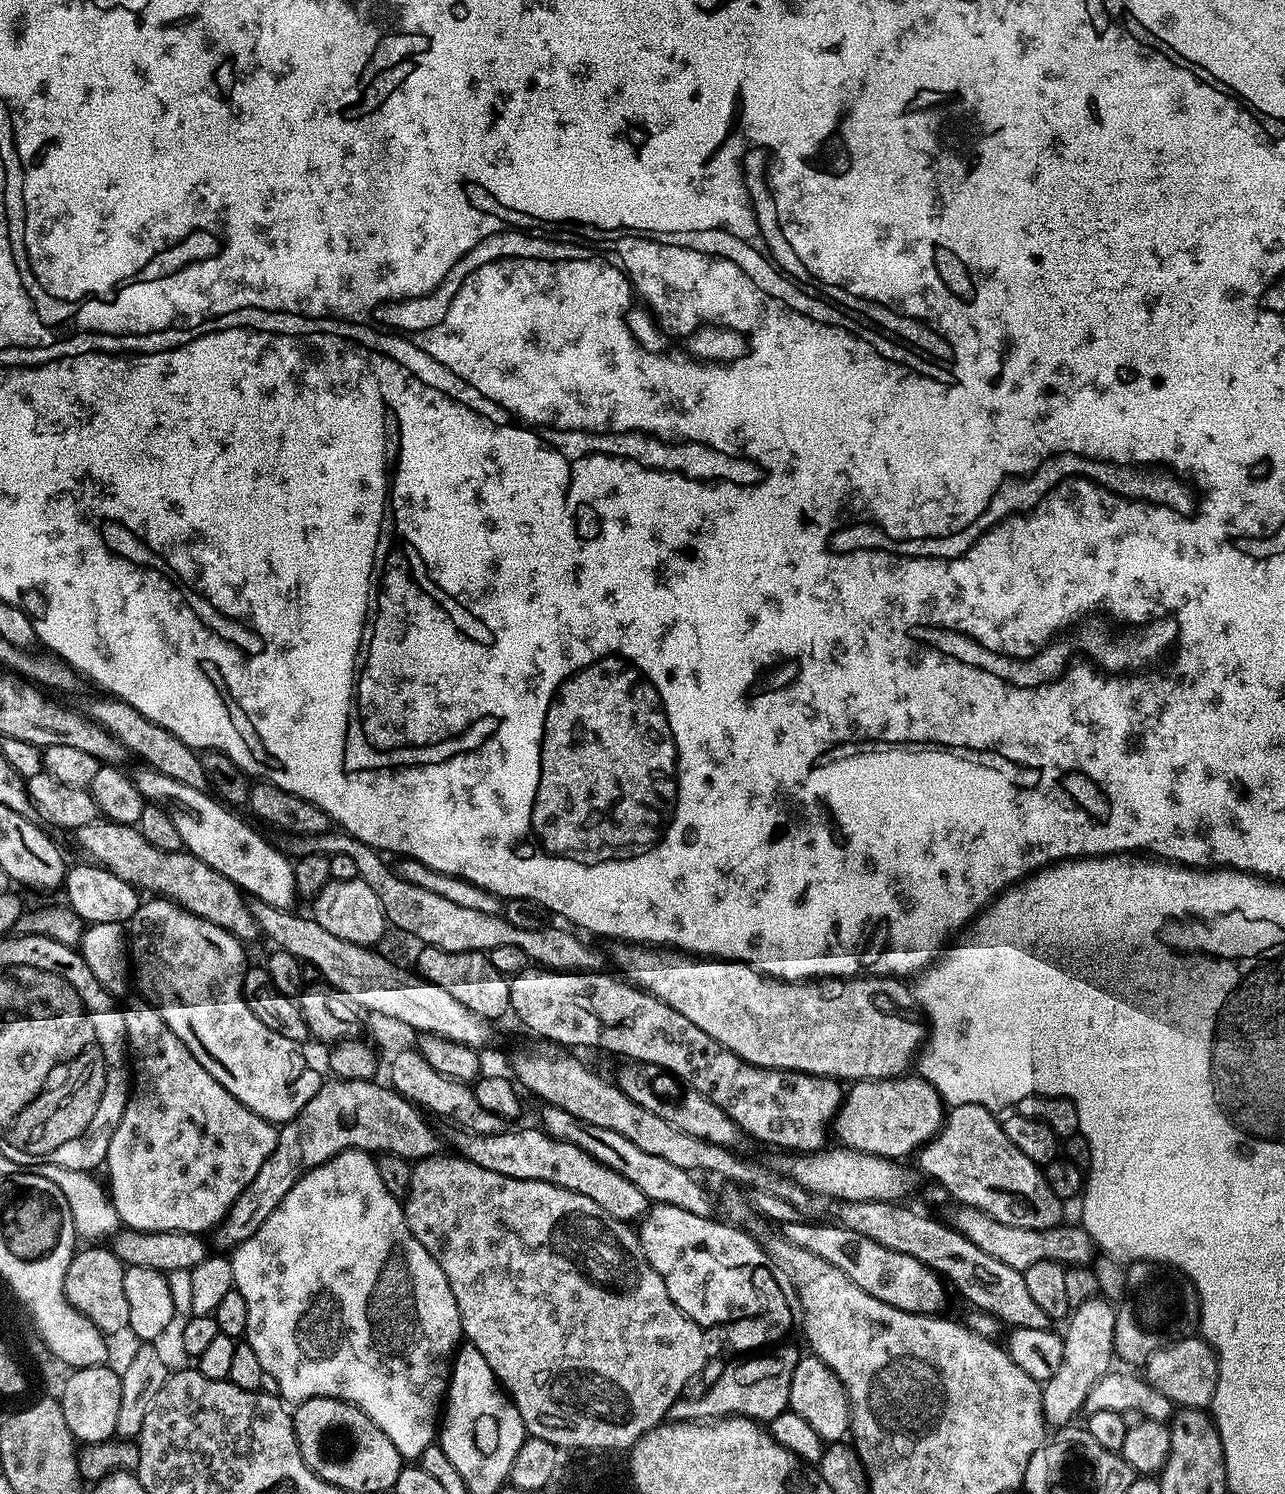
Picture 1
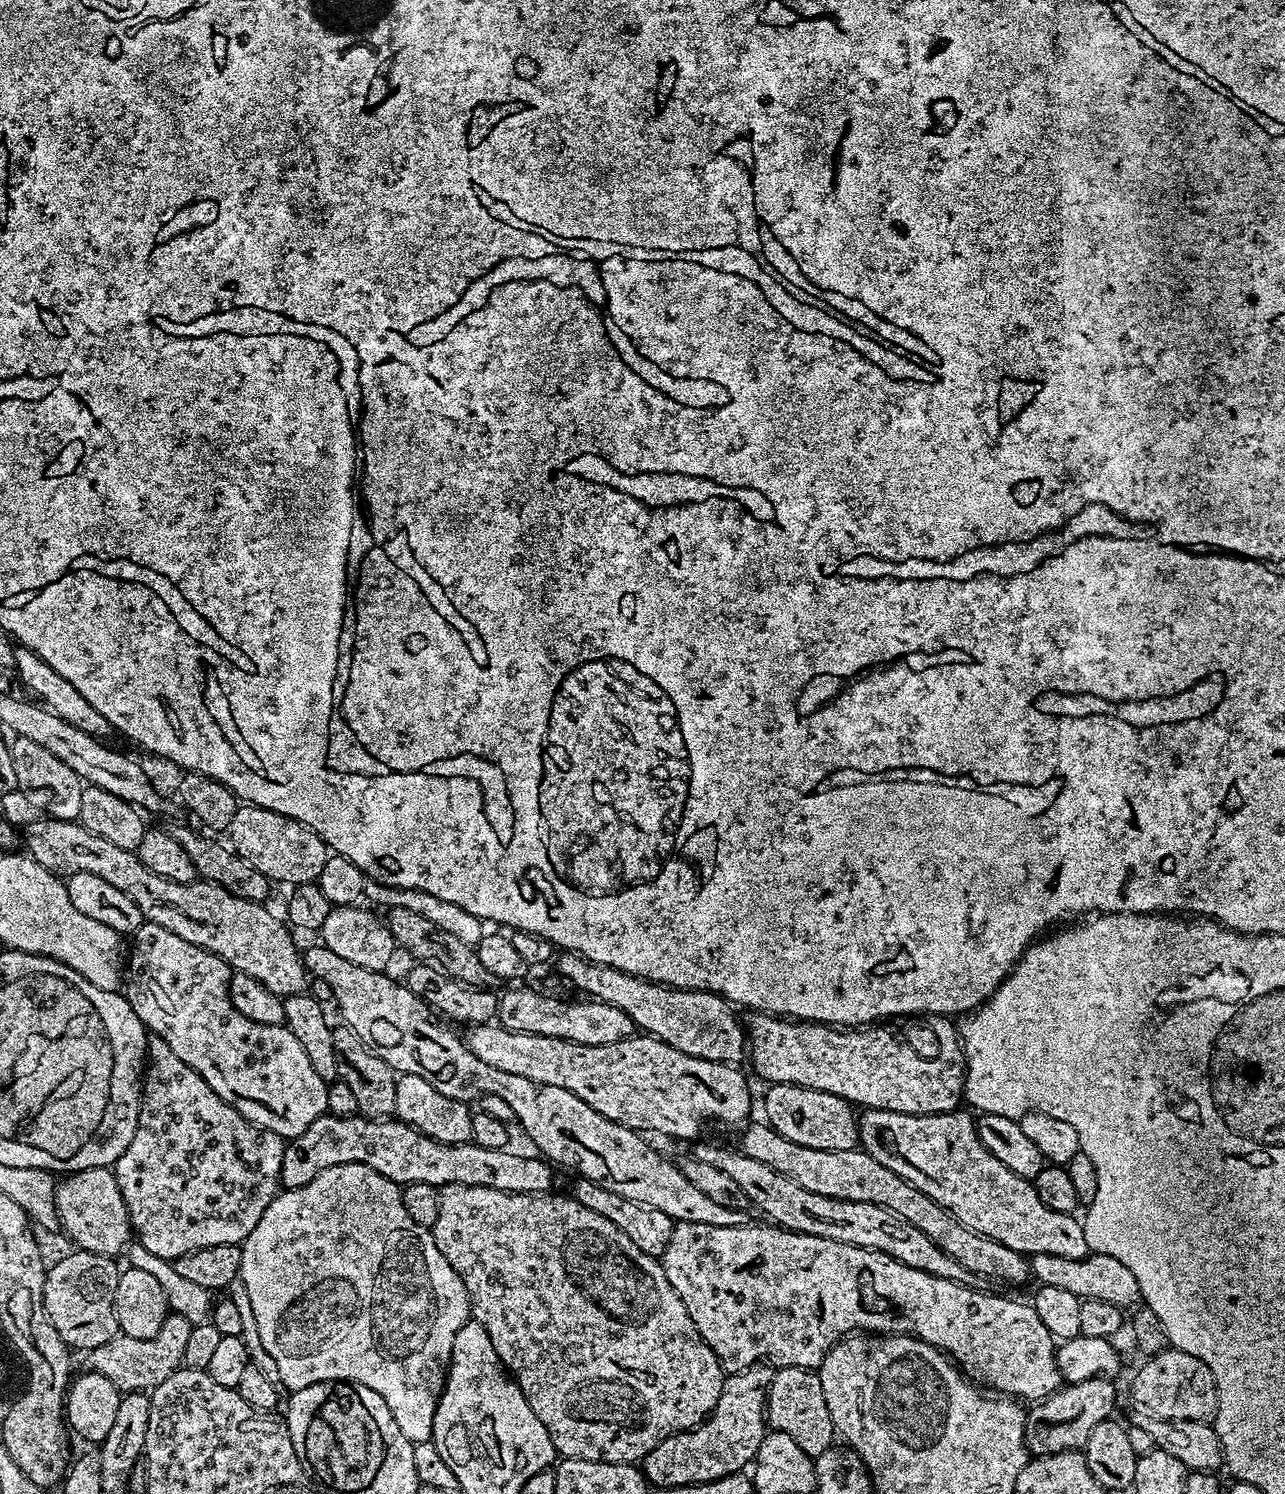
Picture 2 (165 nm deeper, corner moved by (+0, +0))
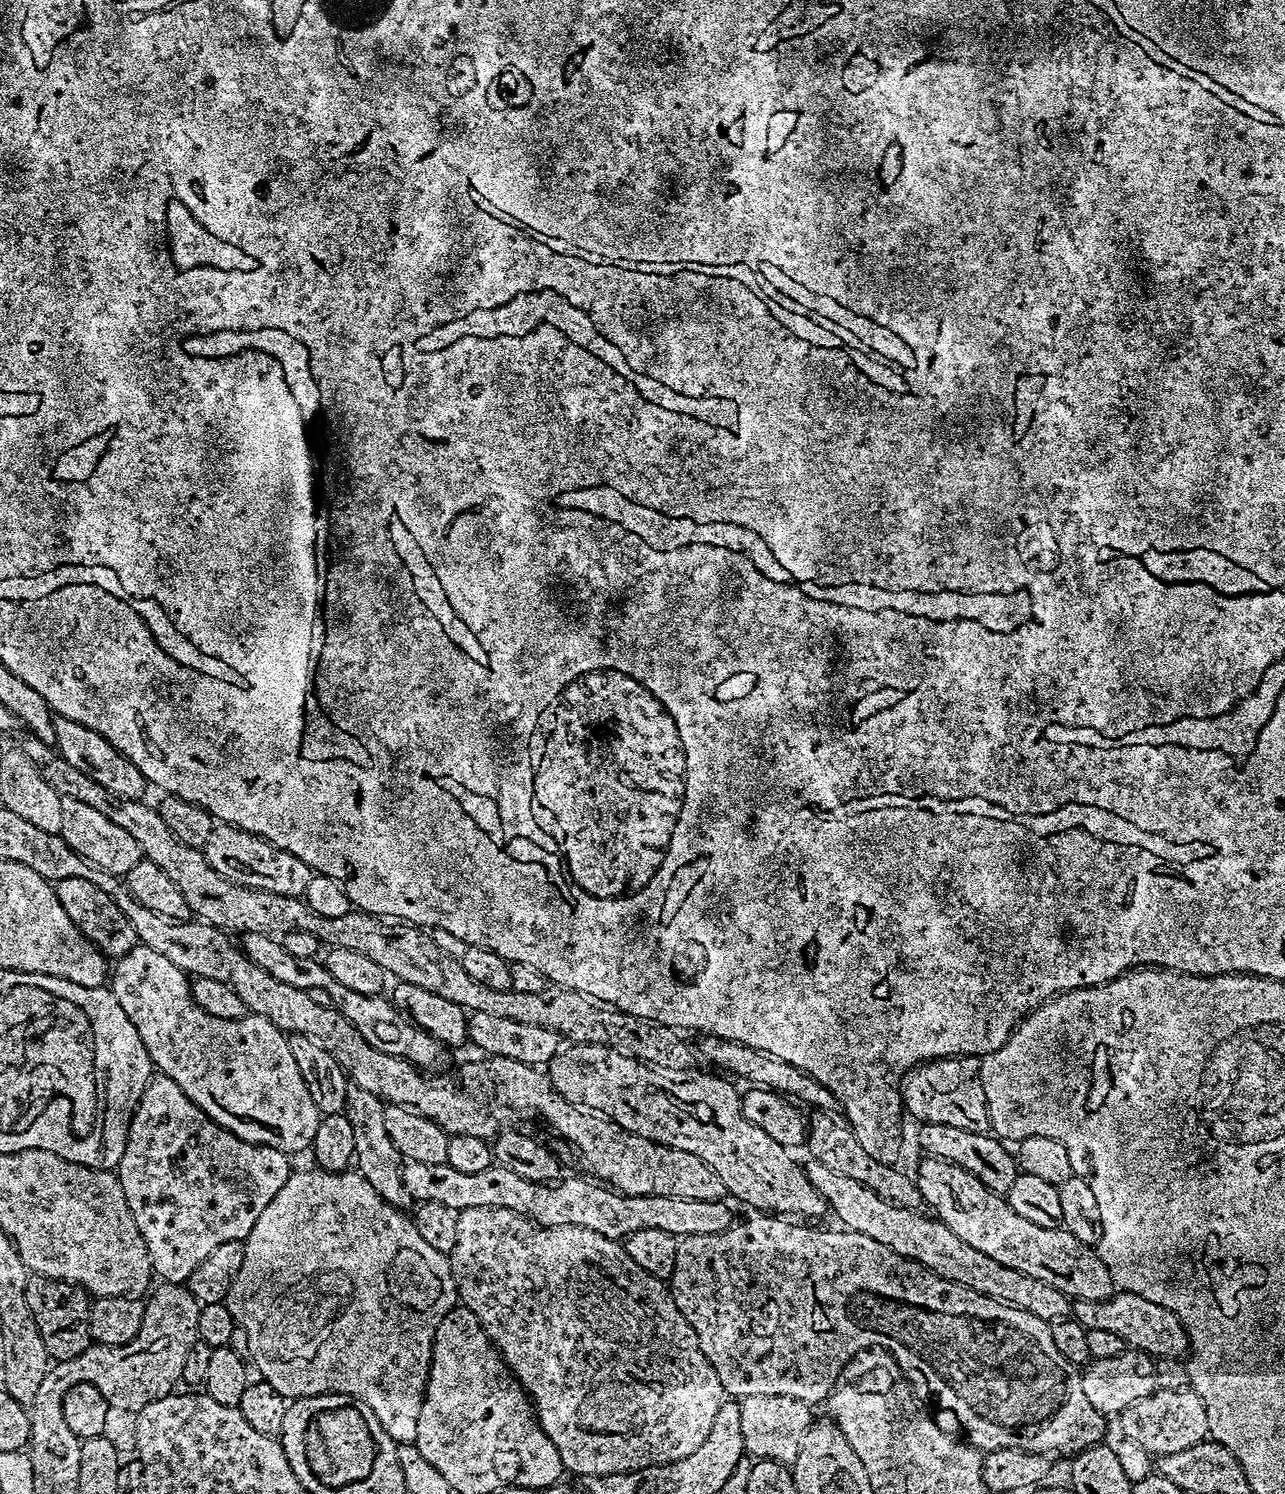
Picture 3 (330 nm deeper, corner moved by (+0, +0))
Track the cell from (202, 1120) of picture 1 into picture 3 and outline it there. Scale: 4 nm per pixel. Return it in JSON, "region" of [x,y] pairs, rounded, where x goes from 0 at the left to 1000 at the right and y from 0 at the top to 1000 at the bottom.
{"region":[[[119,720],[106,738],[106,744],[100,754],[98,770],[92,782],[101,813],[104,813],[104,818],[115,835],[119,852],[125,854],[125,857],[143,859],[151,847],[154,847],[157,842],[163,842],[173,831],[192,830],[204,810],[207,810],[207,807],[213,805],[213,799],[223,794],[226,786],[224,776],[223,771],[195,766],[170,754],[170,751],[163,749],[153,739],[145,735],[145,732],[142,732],[142,727],[139,727],[135,722]]]}

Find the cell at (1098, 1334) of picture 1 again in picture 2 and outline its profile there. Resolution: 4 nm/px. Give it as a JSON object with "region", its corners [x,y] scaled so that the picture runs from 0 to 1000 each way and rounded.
{"region":[[[852,921],[844,925],[830,926],[809,940],[799,944],[797,951],[797,967],[804,975],[826,974],[833,969],[840,970],[847,962],[848,957],[856,951],[863,950],[866,945],[863,942],[868,930],[863,922]]]}

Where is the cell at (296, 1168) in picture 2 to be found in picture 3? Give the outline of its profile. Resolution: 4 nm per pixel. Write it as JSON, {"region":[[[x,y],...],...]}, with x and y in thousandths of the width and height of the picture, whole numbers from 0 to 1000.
{"region":[[[317,777],[314,779],[314,790],[316,797],[319,797],[321,804],[326,805],[342,805],[355,810],[356,812],[369,807],[381,807],[382,809],[393,809],[400,810],[403,813],[411,815],[423,822],[428,821],[453,821],[456,823],[462,823],[475,830],[485,831],[490,826],[496,823],[518,823],[527,829],[542,827],[543,826],[559,826],[569,822],[571,819],[570,809],[566,803],[563,803],[541,803],[540,802],[525,802],[524,801],[486,801],[463,789],[454,790],[451,787],[442,787],[429,792],[411,790],[397,782],[384,780],[374,783],[372,786],[363,786],[360,783],[353,783],[349,779],[335,780],[332,778]]]}

